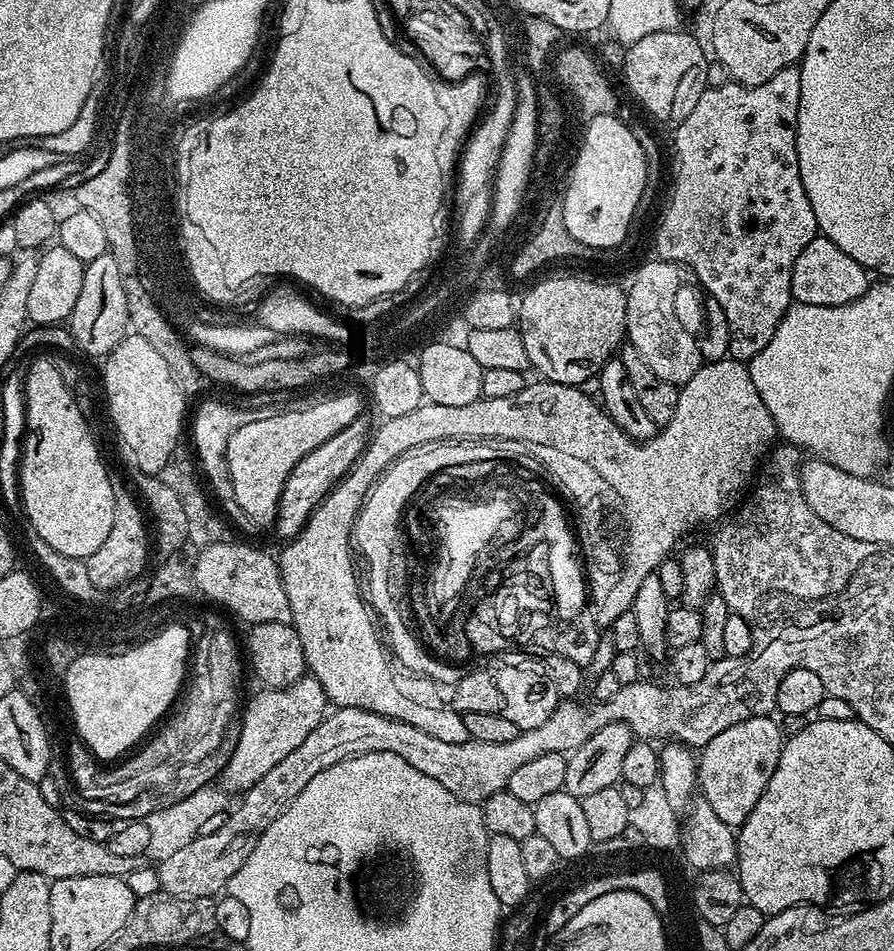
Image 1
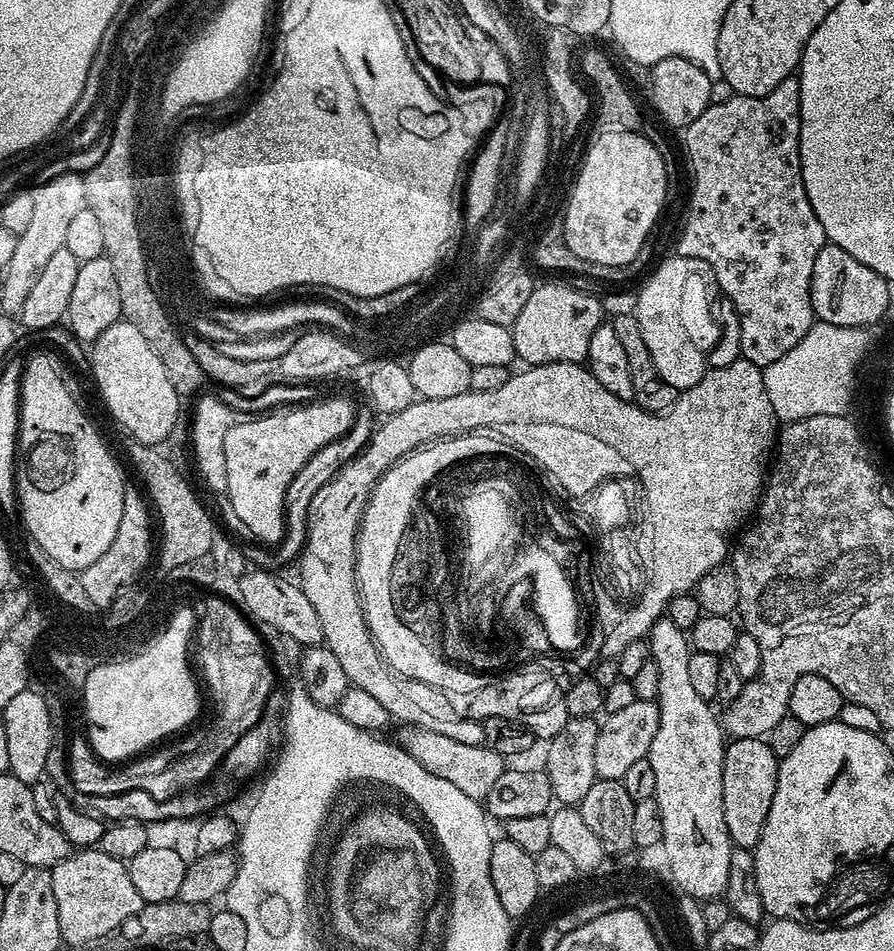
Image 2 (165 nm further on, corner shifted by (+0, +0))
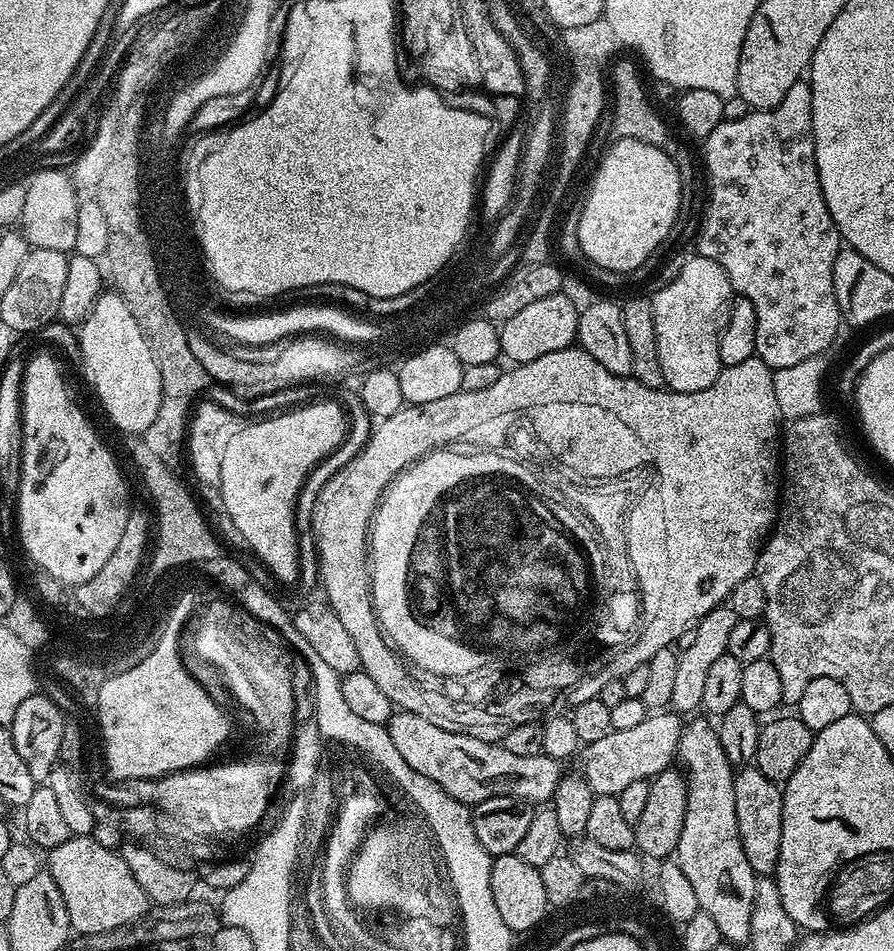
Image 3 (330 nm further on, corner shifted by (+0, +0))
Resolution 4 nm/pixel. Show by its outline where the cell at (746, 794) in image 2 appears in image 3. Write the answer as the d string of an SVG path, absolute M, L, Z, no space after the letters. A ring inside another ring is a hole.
M744 766L734 775L734 814L738 814L738 838L742 838L742 850L746 853L746 862L750 862L750 866L756 871L757 876L772 876L778 866L778 849L782 847L782 806L784 805L784 794L781 785L776 784L770 778L766 778L766 774L762 774L762 770L758 770L754 766Z

